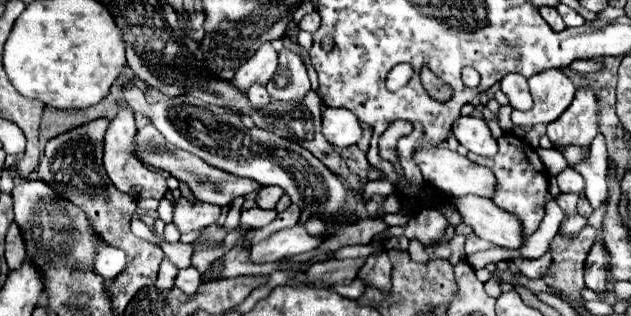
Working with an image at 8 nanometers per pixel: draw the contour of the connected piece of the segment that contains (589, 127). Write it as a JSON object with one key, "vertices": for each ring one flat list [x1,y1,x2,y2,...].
{"vertices":[[579,88,573,104,553,124,547,126,547,136,553,146,591,146,599,132,597,98,591,88]]}

